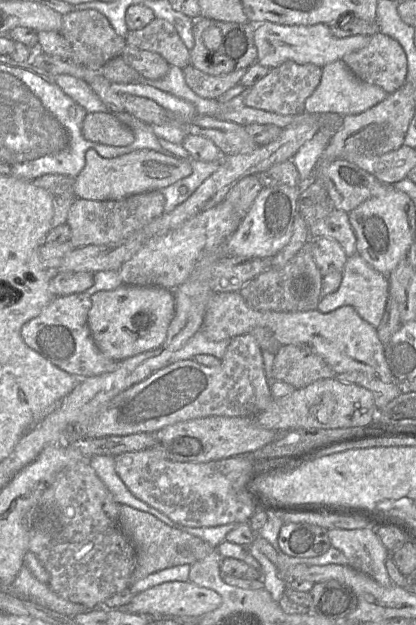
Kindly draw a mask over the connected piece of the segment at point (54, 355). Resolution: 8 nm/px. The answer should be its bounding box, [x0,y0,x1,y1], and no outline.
[21,292,117,378]

